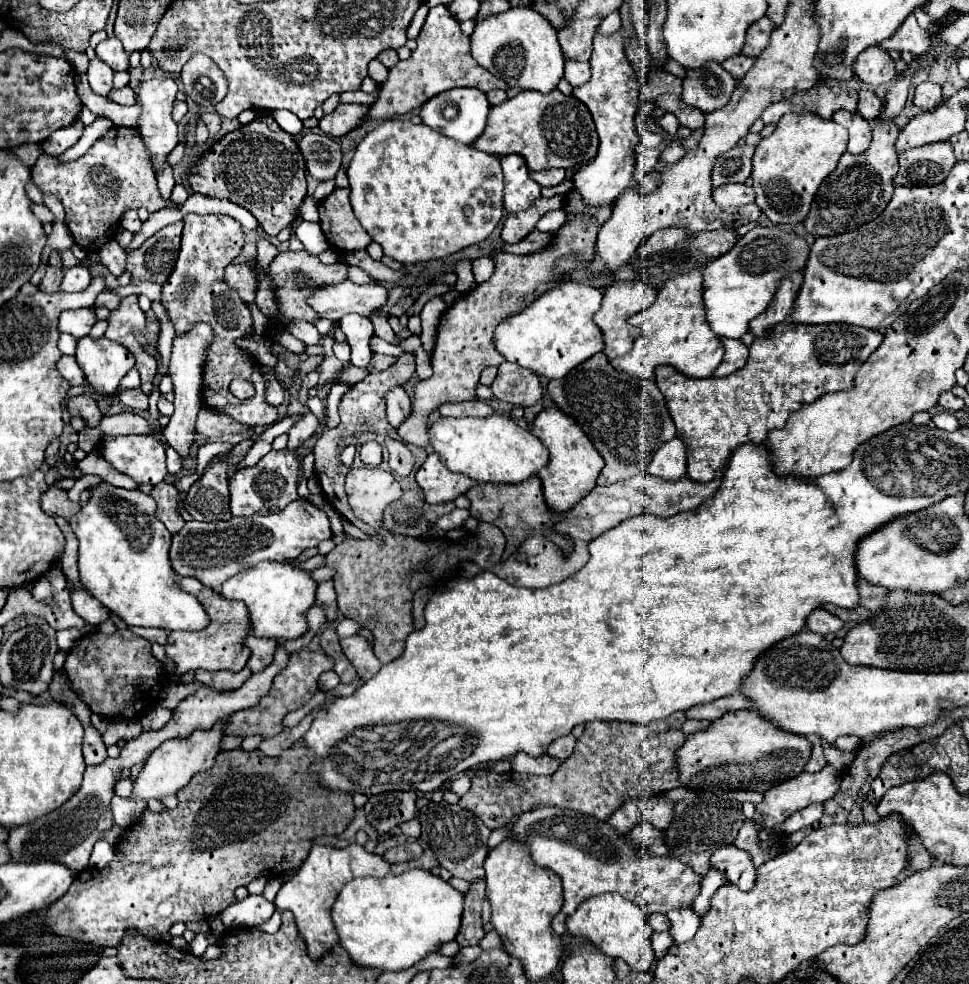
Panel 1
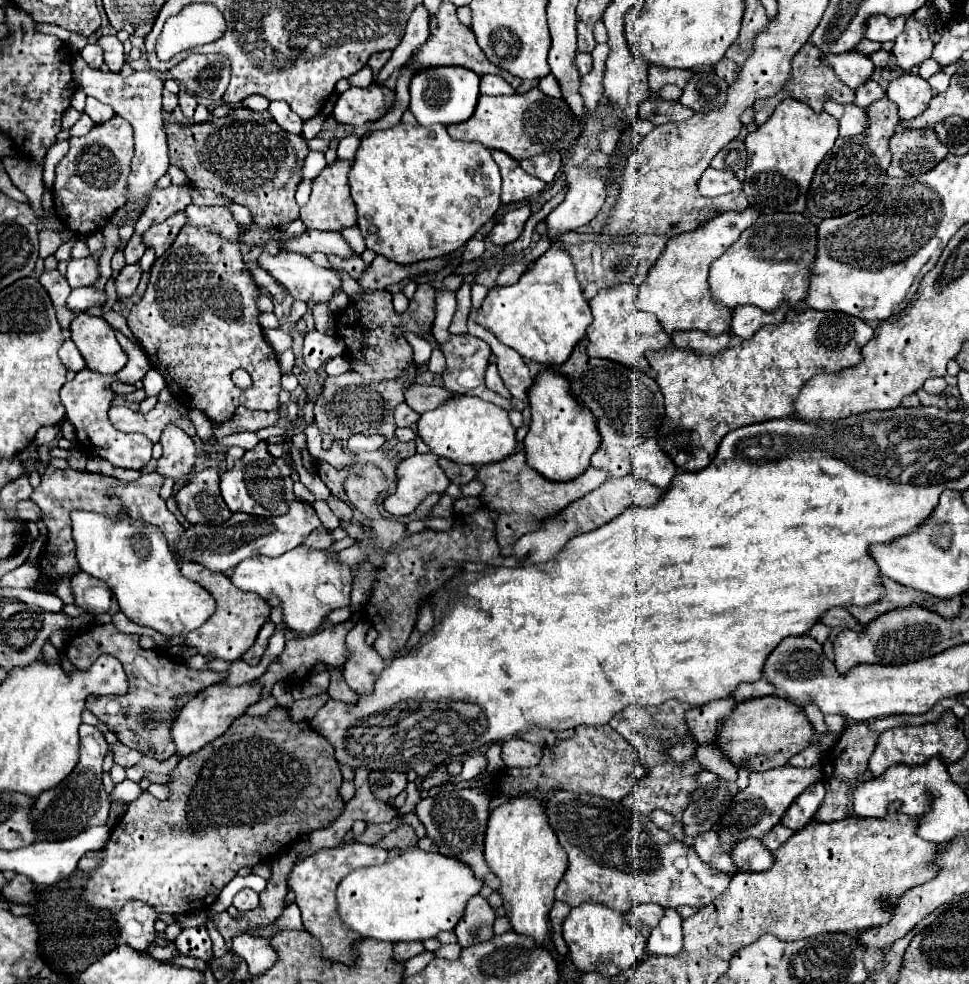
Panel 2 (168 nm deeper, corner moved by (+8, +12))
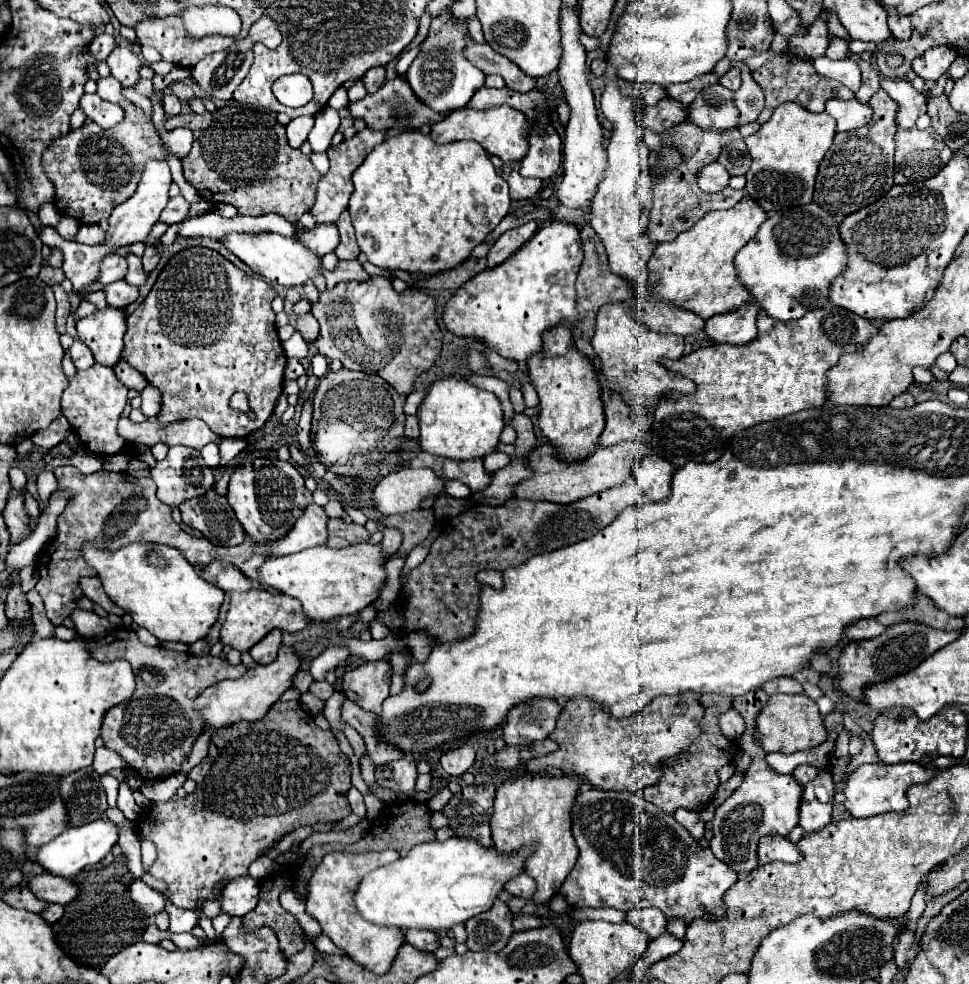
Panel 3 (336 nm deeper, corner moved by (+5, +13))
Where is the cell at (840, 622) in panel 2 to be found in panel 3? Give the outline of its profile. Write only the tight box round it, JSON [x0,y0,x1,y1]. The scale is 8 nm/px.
[845,618,885,640]

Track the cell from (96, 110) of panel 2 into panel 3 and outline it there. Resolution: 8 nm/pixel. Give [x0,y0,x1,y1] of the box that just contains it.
[81,94,123,128]

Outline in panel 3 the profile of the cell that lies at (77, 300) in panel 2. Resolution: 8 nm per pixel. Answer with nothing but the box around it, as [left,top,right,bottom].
[105,280,139,308]

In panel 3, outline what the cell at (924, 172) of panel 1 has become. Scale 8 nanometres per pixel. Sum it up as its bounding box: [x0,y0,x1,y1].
[895,130,953,184]

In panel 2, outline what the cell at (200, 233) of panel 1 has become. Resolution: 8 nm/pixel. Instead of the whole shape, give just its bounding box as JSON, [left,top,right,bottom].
[126,205,280,421]

